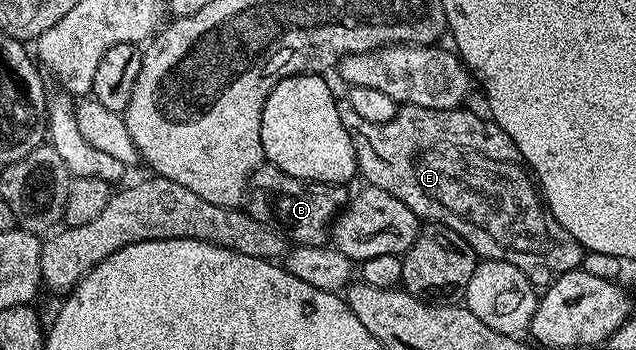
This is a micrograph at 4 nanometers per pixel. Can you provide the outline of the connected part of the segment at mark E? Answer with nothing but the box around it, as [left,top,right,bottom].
[338,99,584,291]

